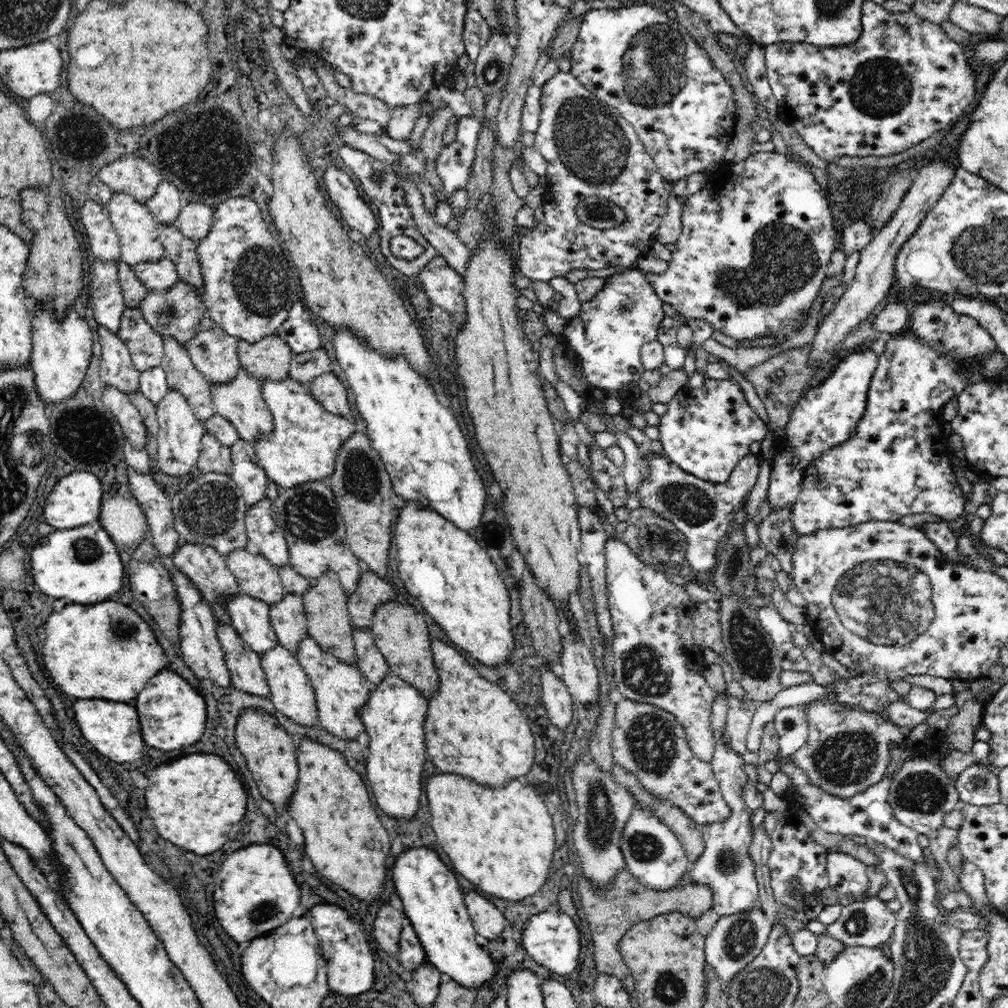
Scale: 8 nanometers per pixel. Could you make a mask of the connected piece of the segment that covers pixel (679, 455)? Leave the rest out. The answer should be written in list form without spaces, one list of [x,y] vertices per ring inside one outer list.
[[[731,376],[724,380],[706,378],[700,388],[682,388],[670,402],[667,402],[667,406],[667,412],[660,416],[660,422],[657,424],[664,454],[674,464],[684,469],[684,472],[712,484],[724,484],[730,478],[738,461],[750,453],[750,444],[756,440],[762,441],[770,435],[768,426],[748,405],[740,385]]]

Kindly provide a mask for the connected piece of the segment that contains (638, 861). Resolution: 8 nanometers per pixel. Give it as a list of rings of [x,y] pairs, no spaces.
[[[640,803],[634,805],[621,833],[621,851],[625,858],[625,868],[649,889],[674,889],[677,882],[688,872],[690,862],[678,837],[658,819],[658,816],[652,815],[652,811],[644,809]]]

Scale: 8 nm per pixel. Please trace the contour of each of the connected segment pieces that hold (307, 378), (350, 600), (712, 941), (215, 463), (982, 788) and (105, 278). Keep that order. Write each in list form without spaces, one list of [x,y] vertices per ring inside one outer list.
[[[324,349],[293,355],[289,375],[302,384],[308,385],[317,376],[331,372],[332,362]]]
[[[364,568],[357,590],[347,597],[347,611],[353,628],[369,630],[377,608],[390,601],[396,601],[390,584]]]
[[[760,908],[748,909],[738,914],[722,915],[705,936],[705,960],[727,988],[730,981],[744,969],[745,966],[760,954],[767,943],[772,923],[766,913]]]
[[[205,433],[201,440],[201,451],[197,460],[200,472],[231,473],[231,447],[222,444],[210,433]]]
[[[970,765],[955,781],[960,803],[990,806],[1001,802],[999,780],[988,766]]]
[[[94,259],[91,268],[89,284],[94,303],[93,316],[99,325],[104,325],[113,334],[117,334],[122,313],[127,308],[118,280],[118,264],[116,261]]]

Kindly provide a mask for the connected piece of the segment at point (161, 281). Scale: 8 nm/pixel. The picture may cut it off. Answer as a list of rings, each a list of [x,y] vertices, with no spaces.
[[[168,256],[156,262],[138,263],[132,270],[149,291],[168,290],[179,279],[176,265]]]

